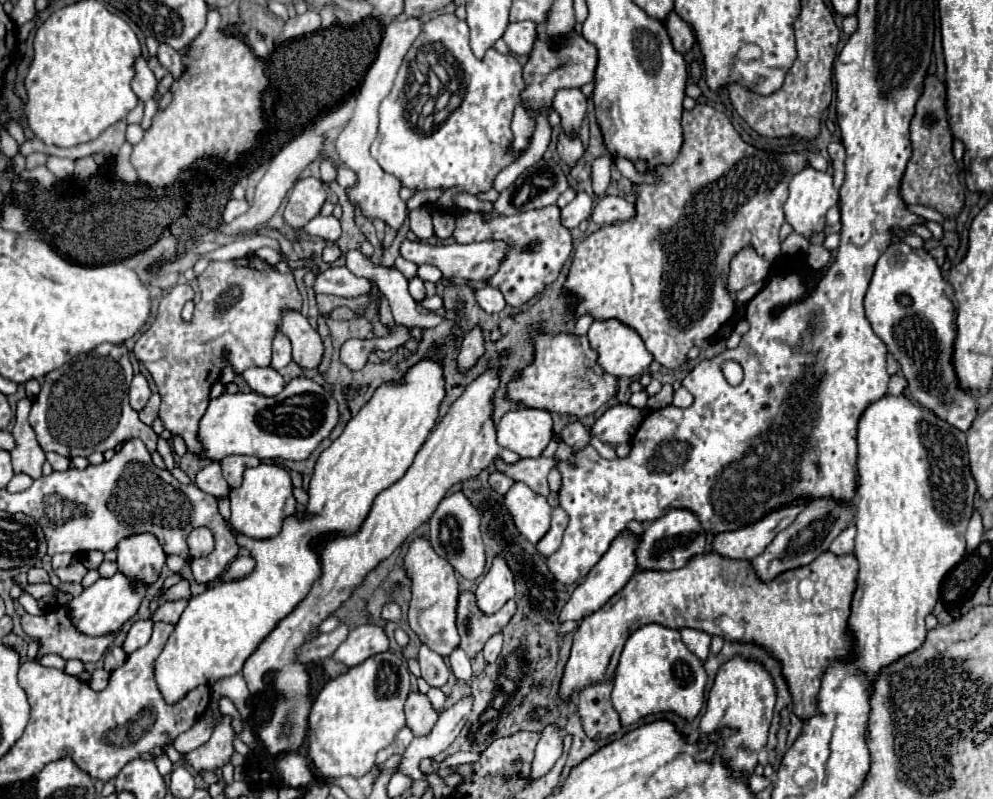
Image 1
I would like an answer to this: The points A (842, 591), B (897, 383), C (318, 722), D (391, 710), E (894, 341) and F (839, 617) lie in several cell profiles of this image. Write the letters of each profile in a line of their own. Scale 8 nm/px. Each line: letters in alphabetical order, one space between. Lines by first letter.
A F
B
C D
E

